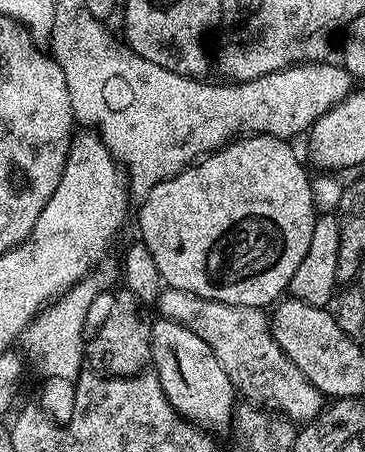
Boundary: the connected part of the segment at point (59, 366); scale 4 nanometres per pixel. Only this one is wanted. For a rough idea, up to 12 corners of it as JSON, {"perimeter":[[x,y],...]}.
{"perimeter":[[86,276],[46,305],[20,348],[46,376],[40,404],[70,420],[83,371],[82,331],[102,292]]}

